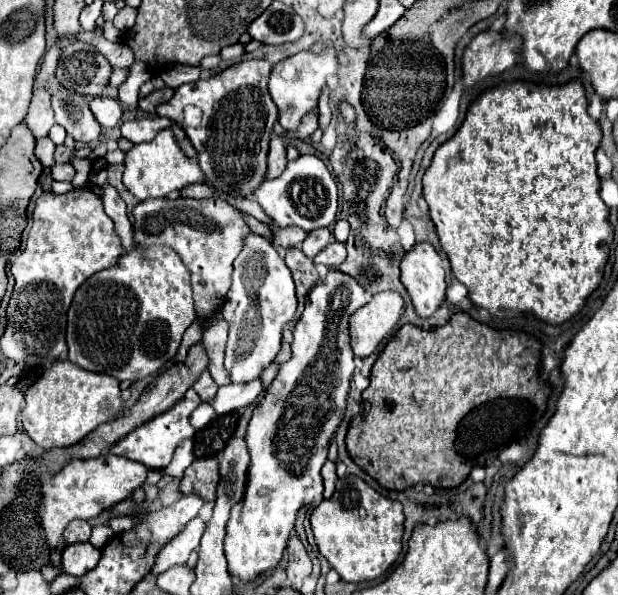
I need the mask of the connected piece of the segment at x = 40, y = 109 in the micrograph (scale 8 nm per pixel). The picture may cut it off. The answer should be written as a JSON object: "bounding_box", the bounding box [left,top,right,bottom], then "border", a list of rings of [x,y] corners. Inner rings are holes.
{"bounding_box":[25,90,55,138],"border":[[[33,90],[33,100],[29,106],[29,114],[25,118],[29,130],[37,138],[47,136],[51,126],[55,124],[53,116],[55,116],[55,112],[51,110],[51,96],[47,94],[47,90]]]}

